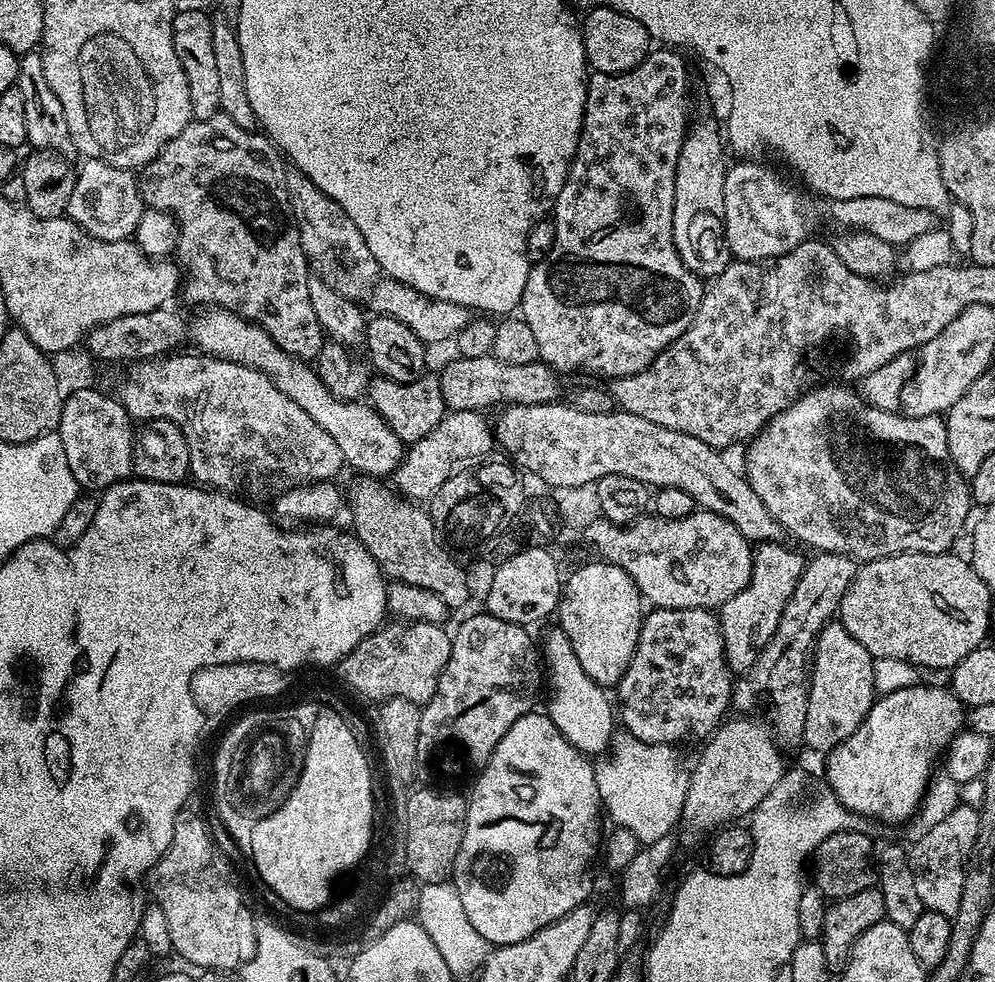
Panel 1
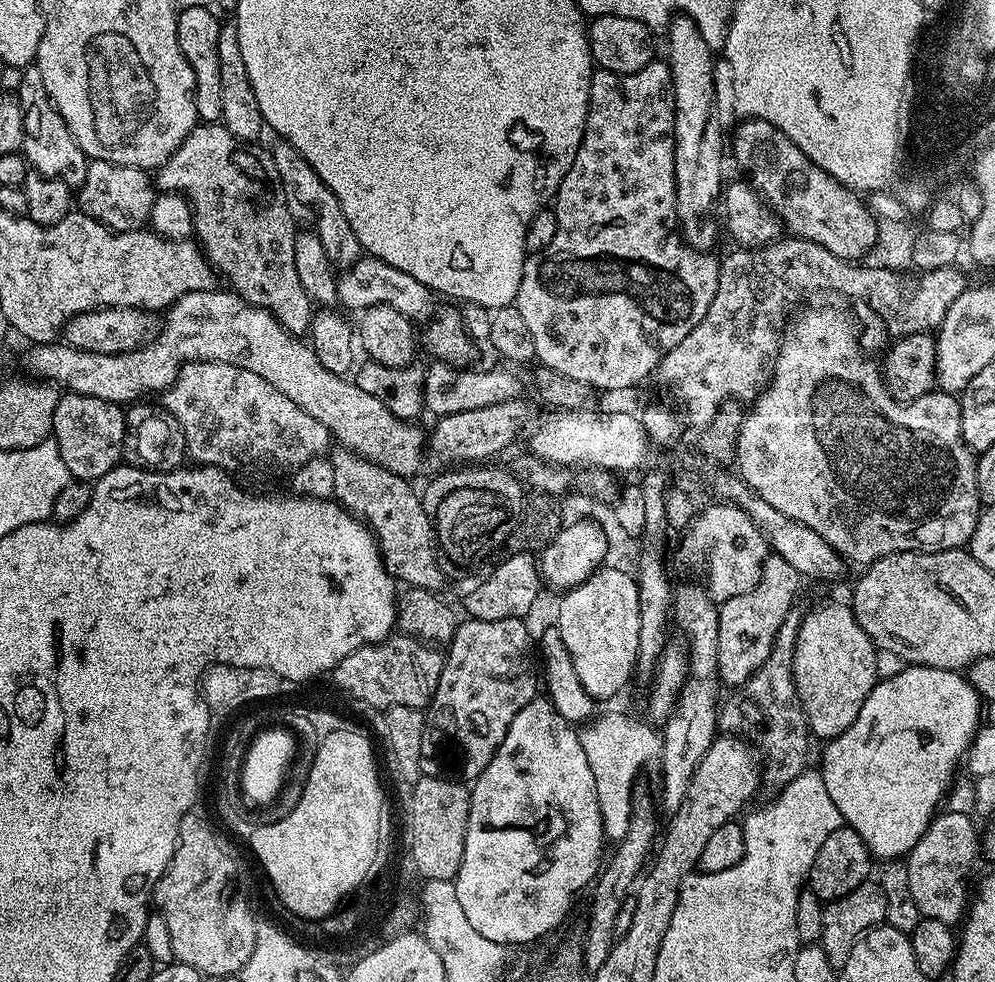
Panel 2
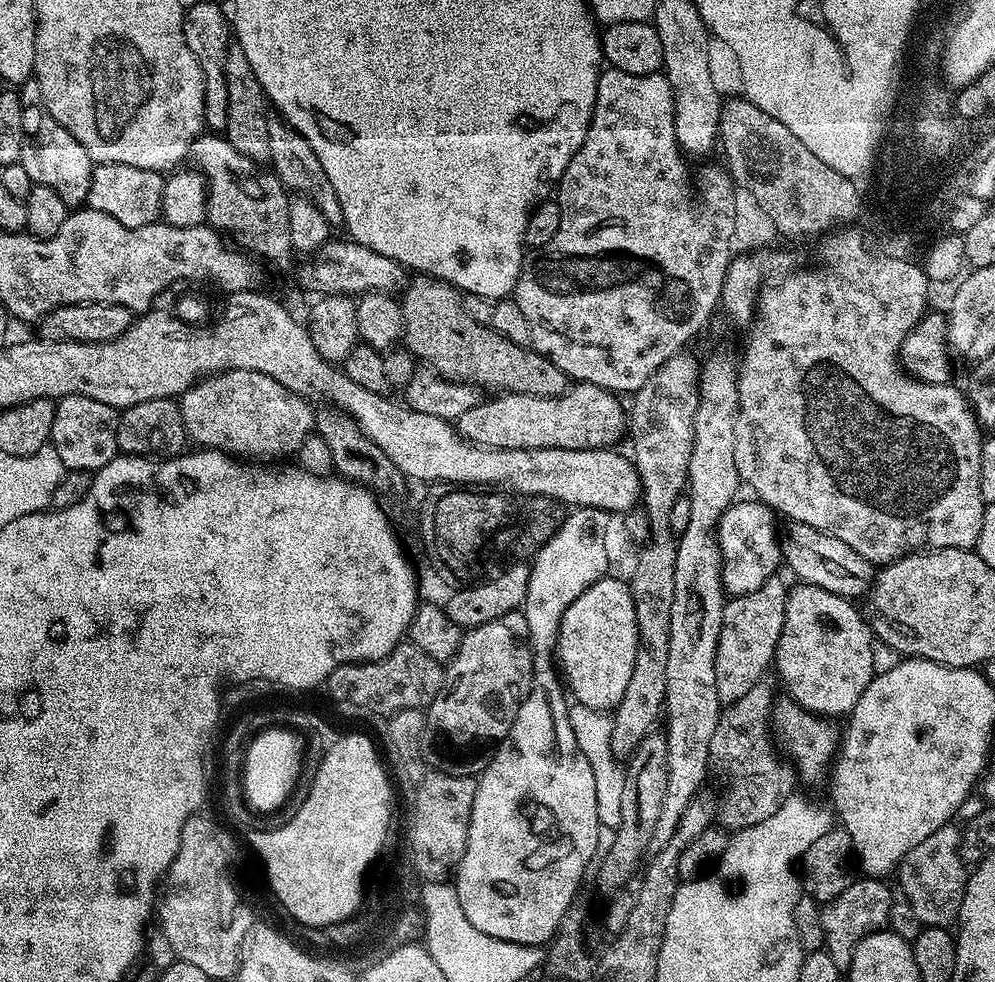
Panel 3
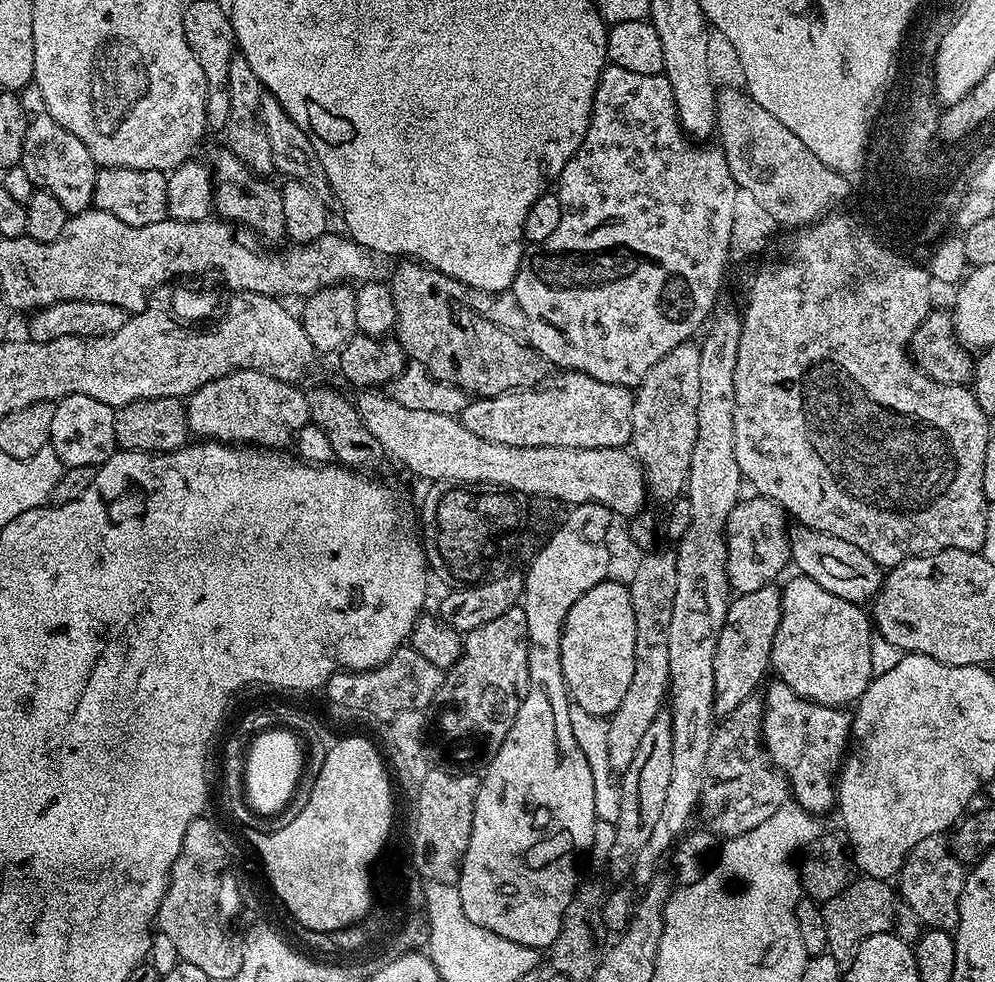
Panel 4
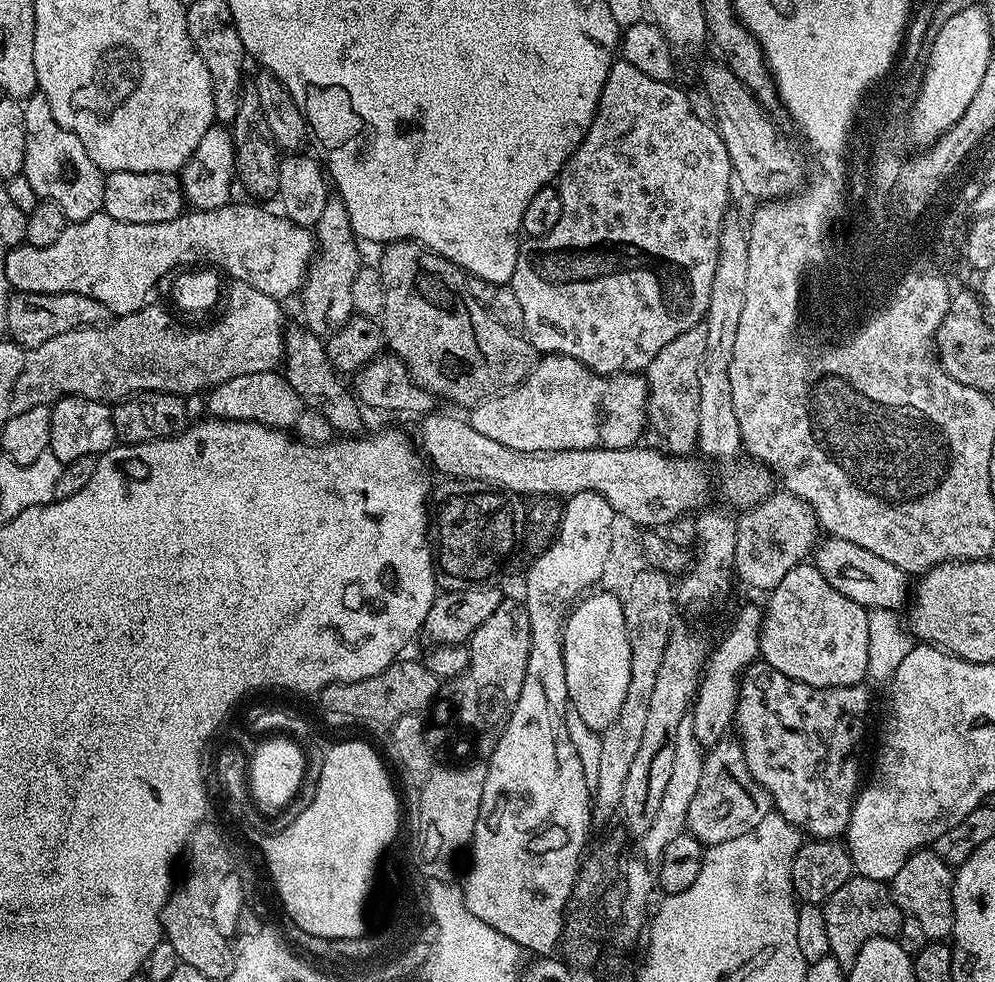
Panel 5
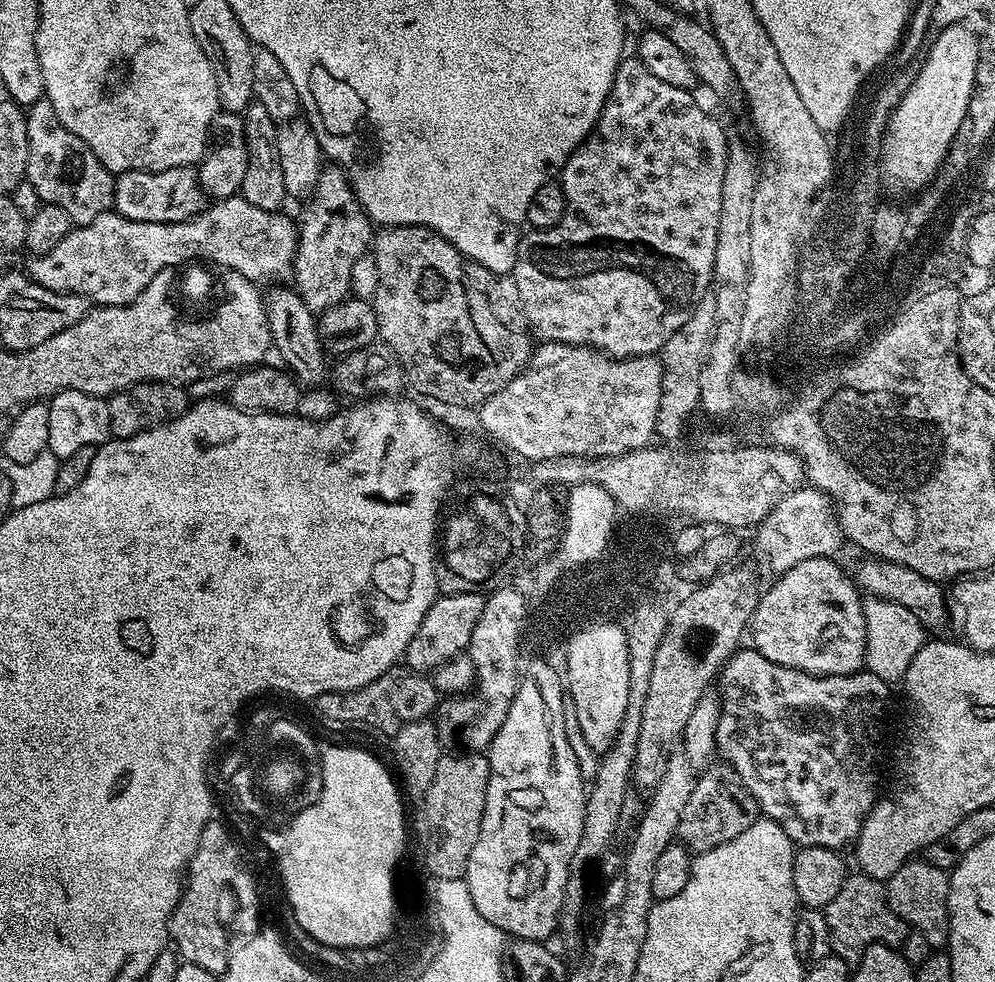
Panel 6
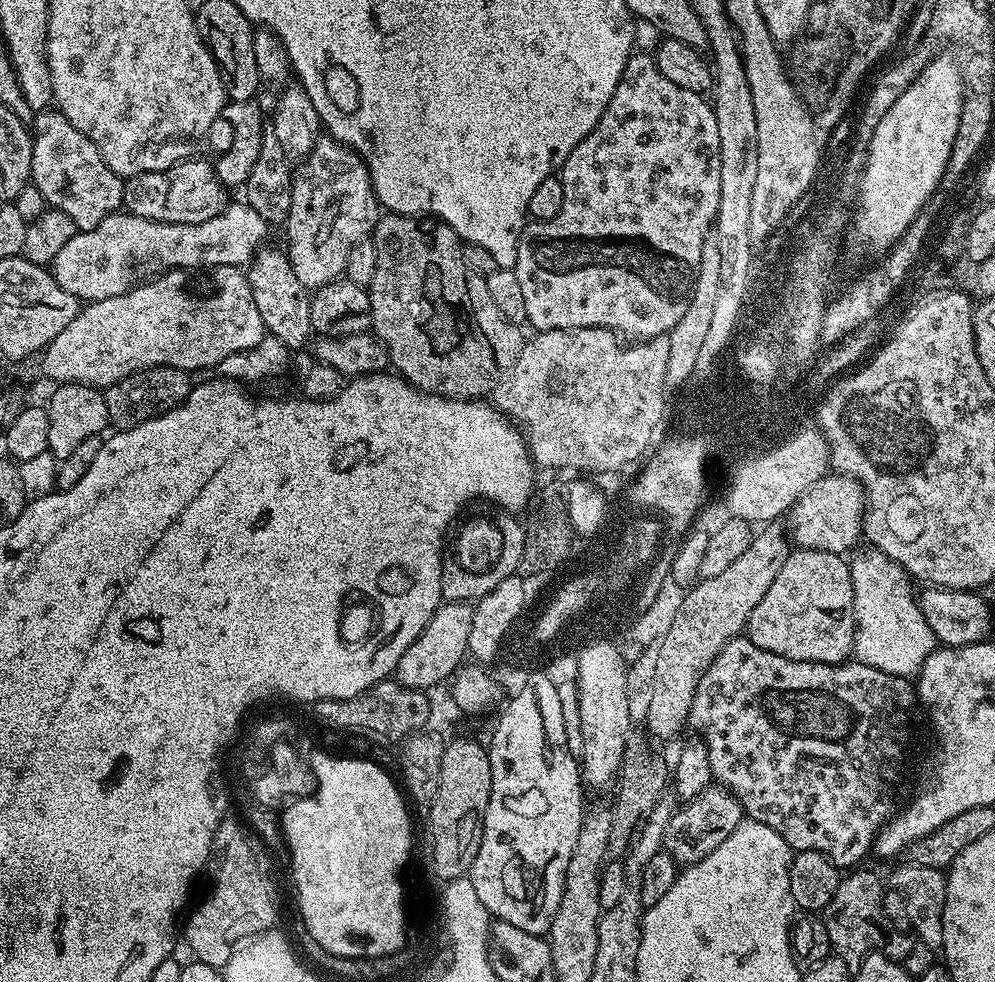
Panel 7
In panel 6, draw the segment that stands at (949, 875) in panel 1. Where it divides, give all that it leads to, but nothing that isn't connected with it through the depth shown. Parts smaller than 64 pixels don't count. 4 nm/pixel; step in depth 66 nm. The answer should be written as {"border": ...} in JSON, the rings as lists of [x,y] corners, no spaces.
{"border":[[[913,858],[905,862],[886,882],[888,905],[896,911],[896,915],[904,919],[911,931],[922,934],[926,942],[930,942],[933,950],[940,950],[948,943],[948,877],[943,868],[934,866],[926,858]]]}

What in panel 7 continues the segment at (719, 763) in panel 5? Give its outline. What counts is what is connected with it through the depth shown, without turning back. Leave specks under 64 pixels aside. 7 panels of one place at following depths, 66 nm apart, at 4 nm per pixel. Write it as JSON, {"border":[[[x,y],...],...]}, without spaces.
{"border":[[[713,786],[704,788],[700,796],[677,807],[670,818],[670,826],[664,831],[663,851],[671,854],[677,865],[687,866],[702,862],[710,850],[718,850],[734,830],[738,830],[741,820],[745,819],[744,807],[736,801],[727,788]]]}

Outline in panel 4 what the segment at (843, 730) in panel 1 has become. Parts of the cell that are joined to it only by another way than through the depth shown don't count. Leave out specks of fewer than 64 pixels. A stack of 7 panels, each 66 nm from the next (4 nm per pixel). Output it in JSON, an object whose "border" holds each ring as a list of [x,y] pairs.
{"border":[[[793,575],[788,585],[783,585],[780,594],[780,621],[778,634],[774,634],[772,647],[771,671],[794,694],[816,704],[825,704],[831,708],[855,705],[862,693],[872,681],[872,641],[874,639],[874,624],[863,611],[861,605],[851,604],[838,594],[830,594],[830,590],[822,590],[818,582],[809,576]]]}

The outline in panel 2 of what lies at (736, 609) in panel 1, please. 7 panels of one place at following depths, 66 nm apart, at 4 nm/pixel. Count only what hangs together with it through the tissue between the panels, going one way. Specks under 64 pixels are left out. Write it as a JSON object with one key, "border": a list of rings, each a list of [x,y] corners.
{"border":[[[772,554],[764,561],[762,578],[754,590],[719,605],[716,675],[721,685],[729,684],[732,690],[739,688],[770,658],[774,638],[788,613],[793,611],[795,604],[792,603],[800,592],[800,584],[802,578],[798,570],[794,570],[786,558]]]}

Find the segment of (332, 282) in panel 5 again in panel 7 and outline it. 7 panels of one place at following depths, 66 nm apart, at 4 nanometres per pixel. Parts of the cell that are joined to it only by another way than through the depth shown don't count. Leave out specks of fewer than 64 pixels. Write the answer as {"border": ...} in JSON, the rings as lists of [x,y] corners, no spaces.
{"border":[[[331,138],[317,140],[307,160],[295,169],[290,214],[286,221],[286,229],[288,228],[286,251],[294,266],[294,274],[298,274],[298,282],[302,282],[304,288],[317,290],[341,279],[345,275],[344,267],[350,250],[354,250],[358,242],[371,237],[381,215],[380,202],[376,199],[376,191],[372,189],[372,179],[363,160],[338,140]]]}

